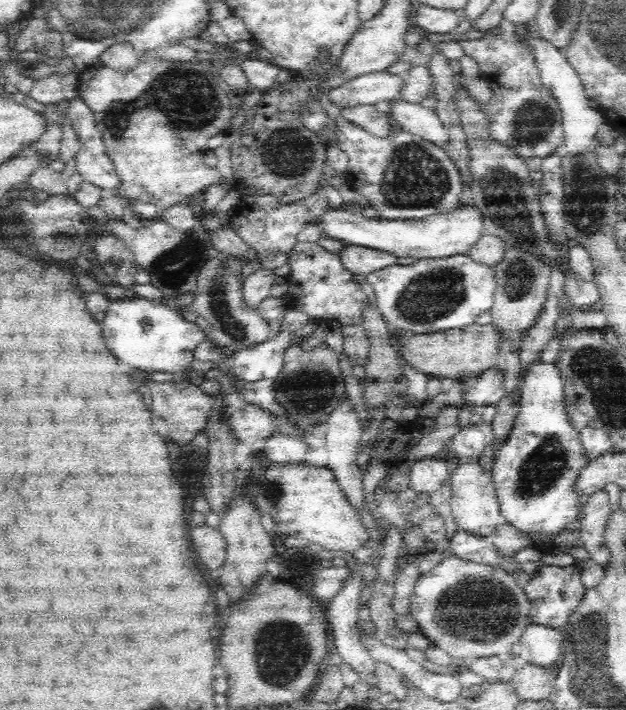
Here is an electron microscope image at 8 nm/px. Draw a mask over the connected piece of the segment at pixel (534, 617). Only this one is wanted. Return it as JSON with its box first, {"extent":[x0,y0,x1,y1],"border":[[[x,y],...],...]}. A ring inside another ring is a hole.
{"extent":[523,564,586,630],"border":[[[573,564],[566,567],[543,566],[523,586],[524,592],[530,601],[528,612],[528,625],[548,626],[554,630],[563,630],[570,620],[570,616],[576,612],[586,594],[586,588],[582,585],[580,565]]]}

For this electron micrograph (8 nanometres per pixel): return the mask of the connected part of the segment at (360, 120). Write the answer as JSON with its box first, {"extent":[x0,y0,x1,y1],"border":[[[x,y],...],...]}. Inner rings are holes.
{"extent":[340,105,391,136],"border":[[[375,105],[341,109],[340,117],[376,136],[388,136],[391,133],[391,118],[376,109]]]}

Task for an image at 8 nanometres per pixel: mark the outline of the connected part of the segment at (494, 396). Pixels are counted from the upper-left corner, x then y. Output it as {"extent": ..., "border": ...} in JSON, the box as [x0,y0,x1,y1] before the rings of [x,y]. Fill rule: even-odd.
{"extent":[460,366,504,414],"border":[[[497,366],[488,369],[474,386],[466,388],[460,408],[472,406],[477,414],[482,406],[494,406],[504,396],[504,373]]]}

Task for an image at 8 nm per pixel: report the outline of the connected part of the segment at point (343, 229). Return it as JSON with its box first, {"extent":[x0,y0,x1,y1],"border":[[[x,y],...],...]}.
{"extent":[314,207,484,258],"border":[[[458,207],[447,213],[438,213],[416,221],[388,221],[381,218],[366,218],[362,213],[350,213],[347,210],[330,208],[320,214],[314,222],[319,224],[325,236],[340,240],[347,245],[368,247],[396,255],[412,258],[444,258],[455,254],[467,254],[475,246],[484,231],[484,217],[476,207]]]}

